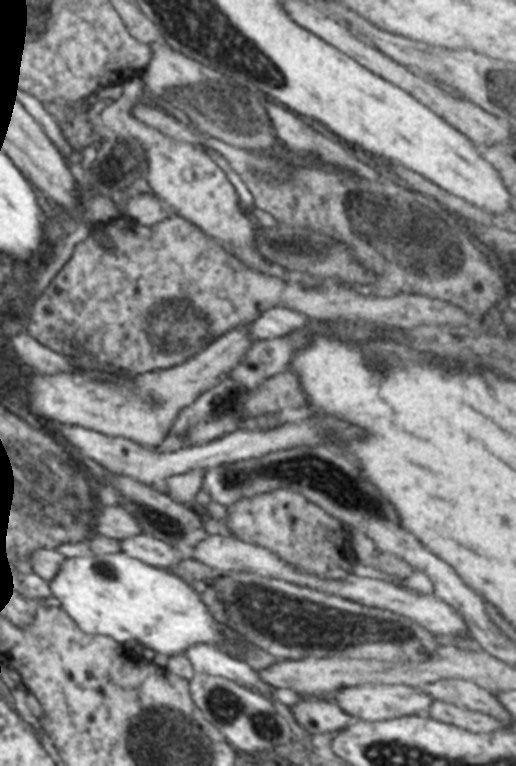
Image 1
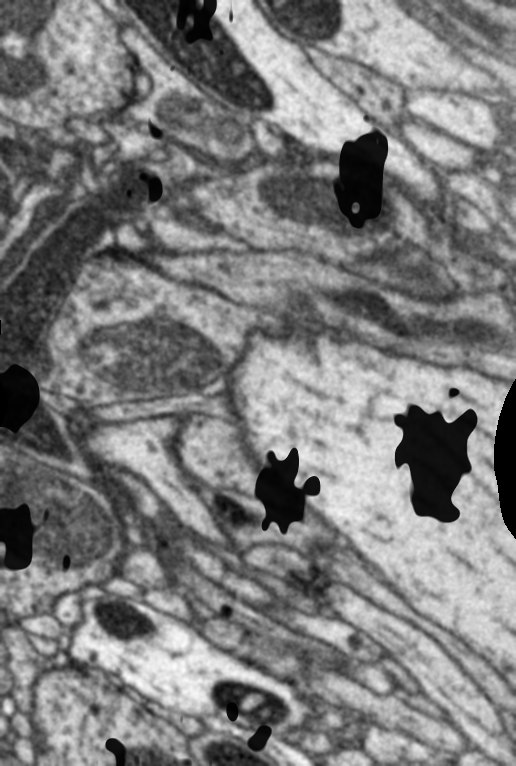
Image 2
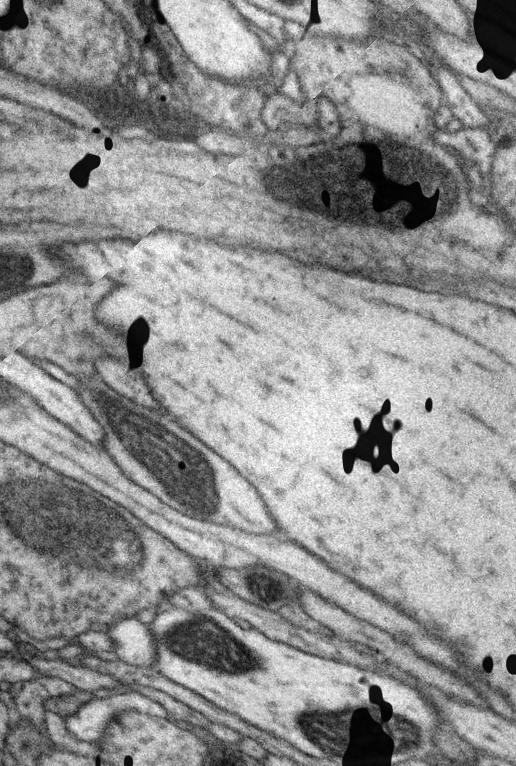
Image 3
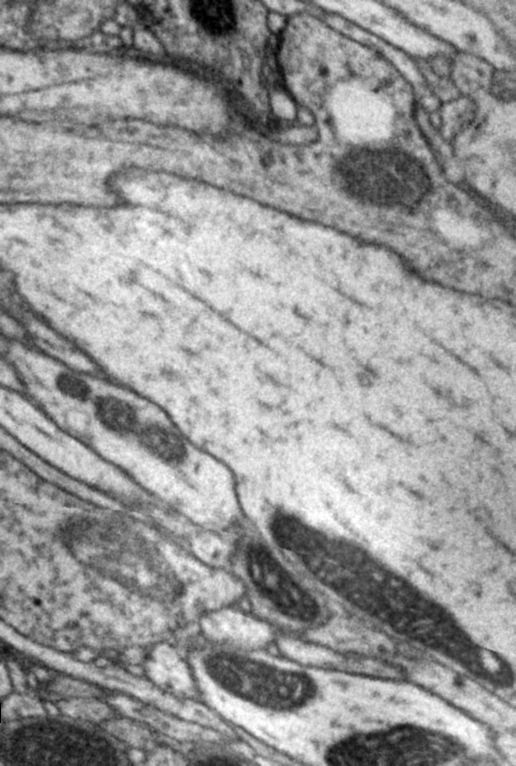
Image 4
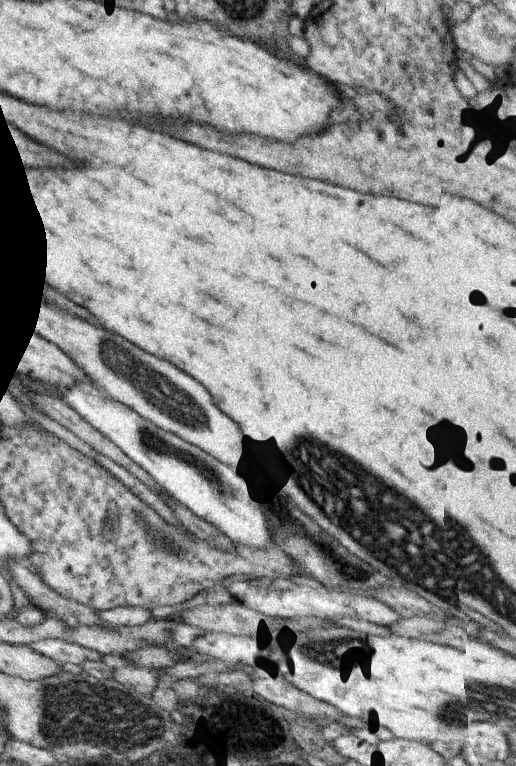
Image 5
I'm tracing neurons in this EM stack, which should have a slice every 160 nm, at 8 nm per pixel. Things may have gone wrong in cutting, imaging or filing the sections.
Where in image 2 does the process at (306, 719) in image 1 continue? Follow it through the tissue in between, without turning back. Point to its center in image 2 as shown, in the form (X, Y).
(348, 763)

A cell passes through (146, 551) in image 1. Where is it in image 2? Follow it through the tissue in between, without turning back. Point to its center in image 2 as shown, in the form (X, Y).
(171, 602)

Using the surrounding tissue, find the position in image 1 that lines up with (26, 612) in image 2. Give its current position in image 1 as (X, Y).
(33, 582)

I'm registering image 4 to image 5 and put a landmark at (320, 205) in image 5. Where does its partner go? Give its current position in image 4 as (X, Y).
(285, 240)

